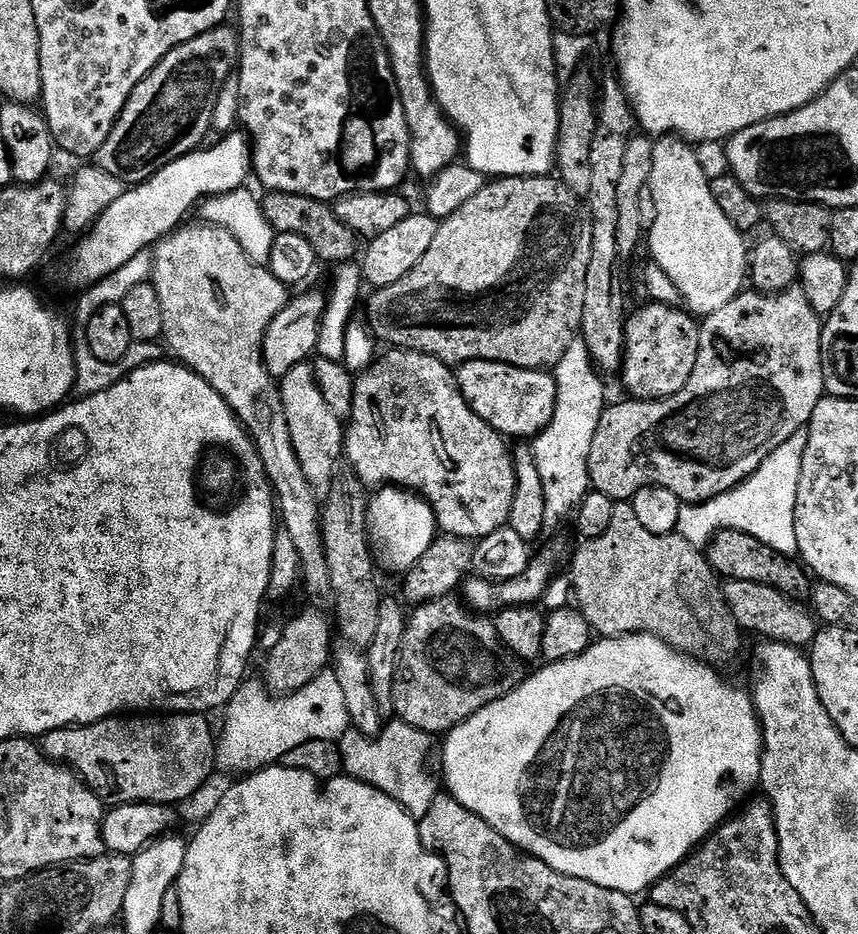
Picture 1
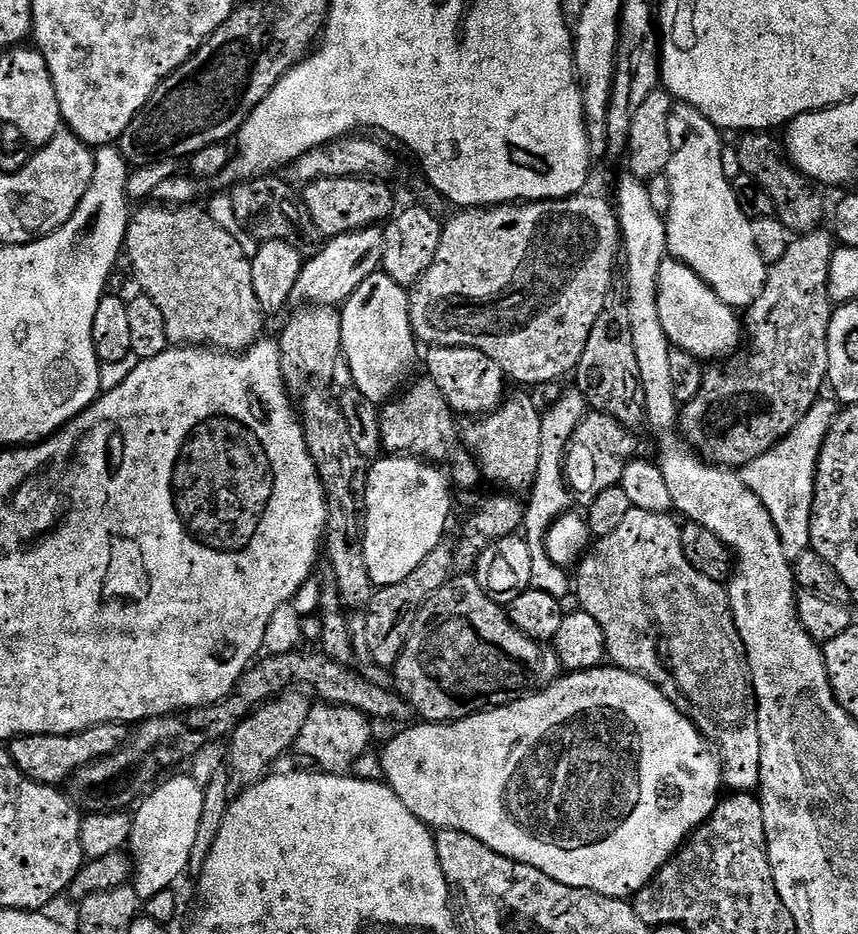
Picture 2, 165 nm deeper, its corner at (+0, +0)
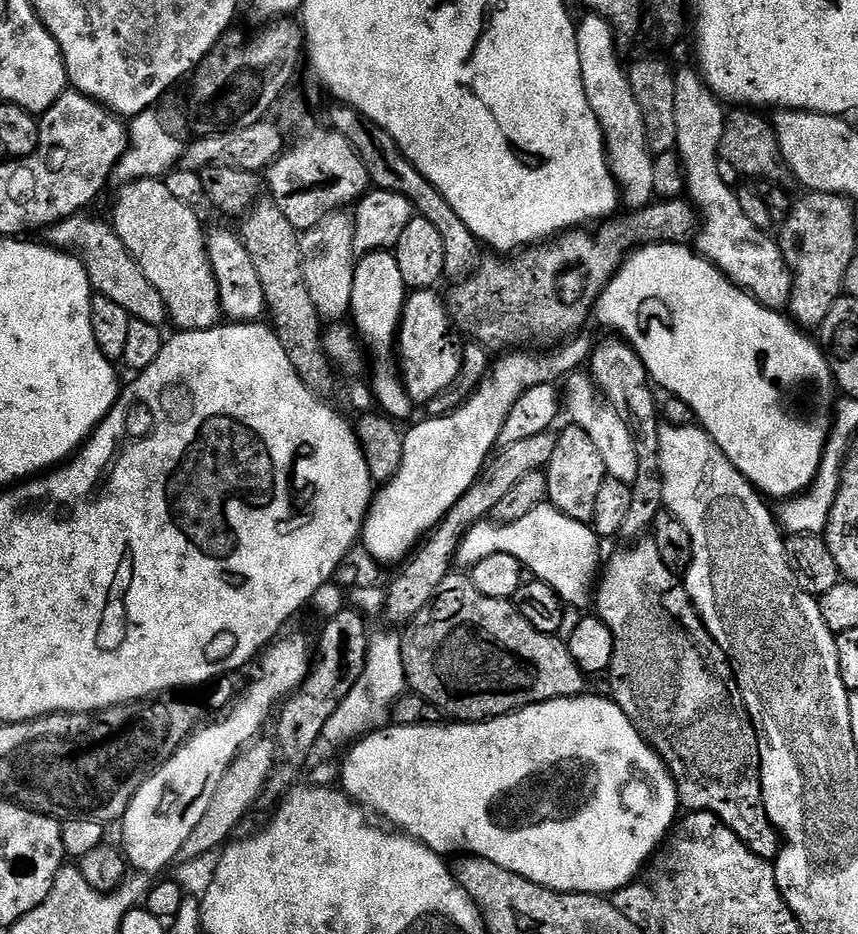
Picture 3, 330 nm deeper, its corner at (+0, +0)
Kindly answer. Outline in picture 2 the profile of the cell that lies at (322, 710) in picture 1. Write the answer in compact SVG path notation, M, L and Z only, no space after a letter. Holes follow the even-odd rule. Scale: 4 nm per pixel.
M323 702L313 703L306 724L298 734L294 748L308 760L313 760L315 767L322 772L344 774L352 770L360 756L369 751L368 743L372 740L373 721L363 712Z

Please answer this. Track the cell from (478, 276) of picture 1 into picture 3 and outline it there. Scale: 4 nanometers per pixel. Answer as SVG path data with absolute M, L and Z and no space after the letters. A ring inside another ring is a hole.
M688 198L657 199L639 210L629 211L628 214L629 216L624 216L621 220L609 218L591 230L562 232L547 242L523 249L511 258L492 254L489 260L488 257L481 259L480 267L471 276L459 281L453 287L456 289L453 290L452 297L447 297L446 307L452 315L453 325L465 337L468 335L468 338L483 344L489 350L516 350L521 346L536 346L532 344L559 345L577 335L588 319L593 319L596 299L603 294L604 287L616 275L626 259L626 254L645 244L691 245L702 227L701 213Z

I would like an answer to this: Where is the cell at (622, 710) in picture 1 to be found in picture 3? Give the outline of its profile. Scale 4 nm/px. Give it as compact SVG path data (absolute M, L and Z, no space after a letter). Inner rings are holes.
M571 696L547 700L541 704L527 704L505 716L479 722L441 722L438 724L396 724L380 728L351 745L344 768L339 769L338 780L342 790L351 800L369 813L377 812L389 820L387 823L403 835L428 847L431 852L449 854L471 854L481 856L530 882L556 892L590 892L593 894L615 894L640 875L660 845L665 843L677 823L676 811L681 811L678 781L672 775L664 757L646 739L635 720L620 709L616 701L604 696Z

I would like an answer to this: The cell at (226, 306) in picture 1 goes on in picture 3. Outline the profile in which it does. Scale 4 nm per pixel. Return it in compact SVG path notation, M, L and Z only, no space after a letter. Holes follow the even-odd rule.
M160 178L135 180L133 184L123 185L119 192L110 223L138 262L142 274L150 278L150 286L162 294L162 302L168 307L168 320L186 332L217 327L222 320L220 291L208 257L206 228L196 217L197 209L178 202Z

